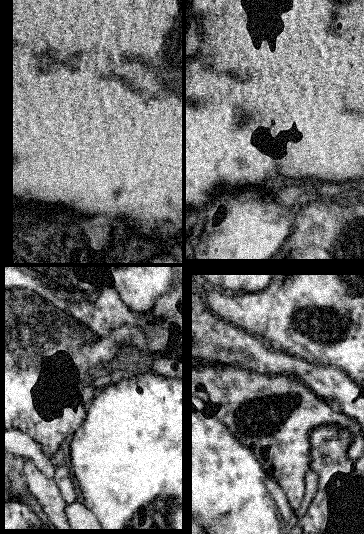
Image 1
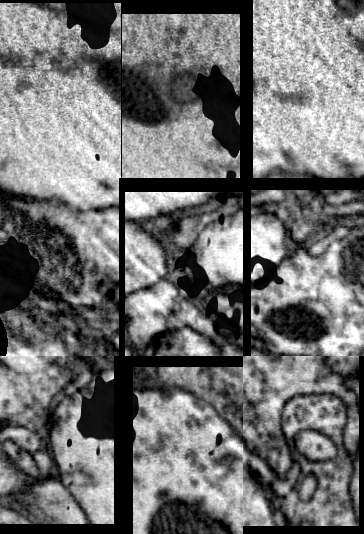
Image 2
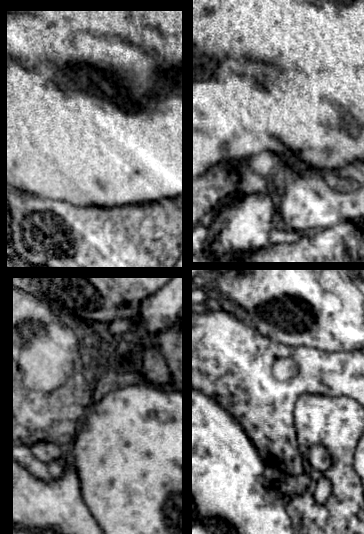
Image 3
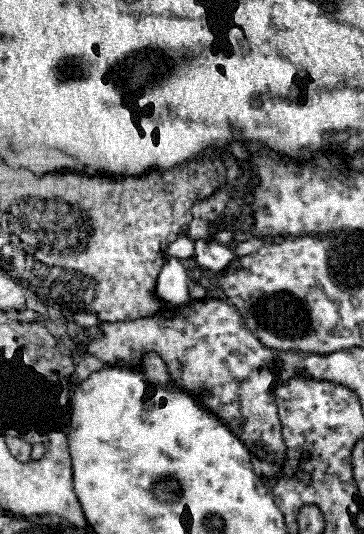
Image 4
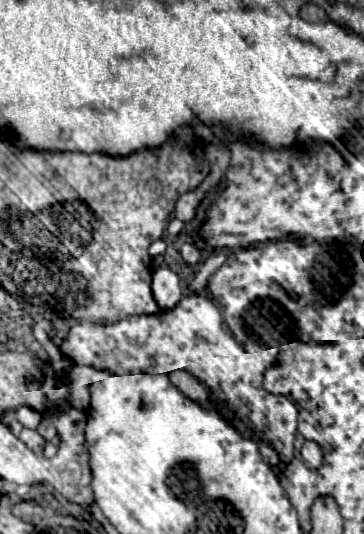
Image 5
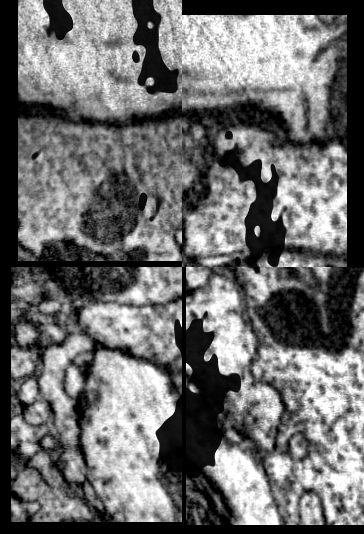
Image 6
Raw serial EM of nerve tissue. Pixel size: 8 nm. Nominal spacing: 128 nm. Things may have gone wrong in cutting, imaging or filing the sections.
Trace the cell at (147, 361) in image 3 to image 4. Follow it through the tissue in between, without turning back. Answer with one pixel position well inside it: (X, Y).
(154, 367)

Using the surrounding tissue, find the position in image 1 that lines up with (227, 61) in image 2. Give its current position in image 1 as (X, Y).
(233, 39)

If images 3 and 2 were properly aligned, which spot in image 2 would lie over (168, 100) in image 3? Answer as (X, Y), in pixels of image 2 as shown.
(159, 104)

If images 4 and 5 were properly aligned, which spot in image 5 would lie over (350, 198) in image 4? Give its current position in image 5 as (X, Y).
(334, 202)

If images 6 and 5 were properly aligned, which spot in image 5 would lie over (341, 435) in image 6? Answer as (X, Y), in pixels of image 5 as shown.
(353, 441)

